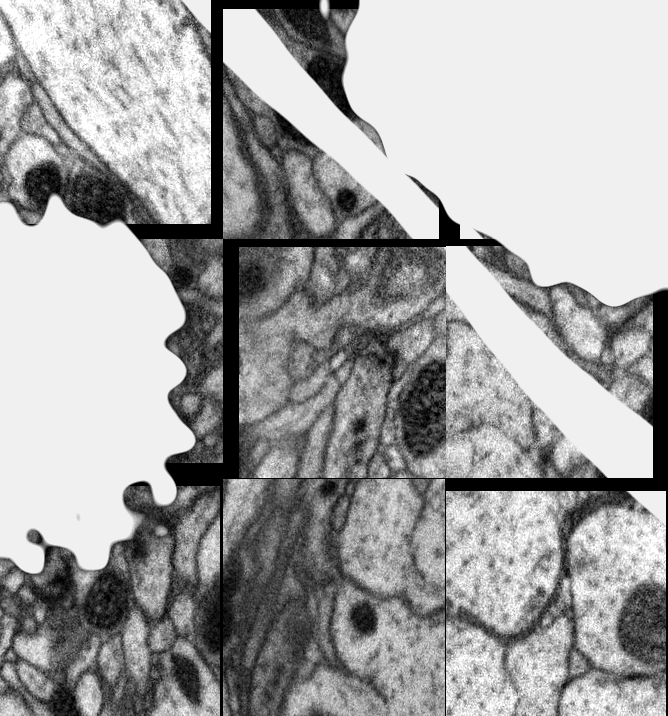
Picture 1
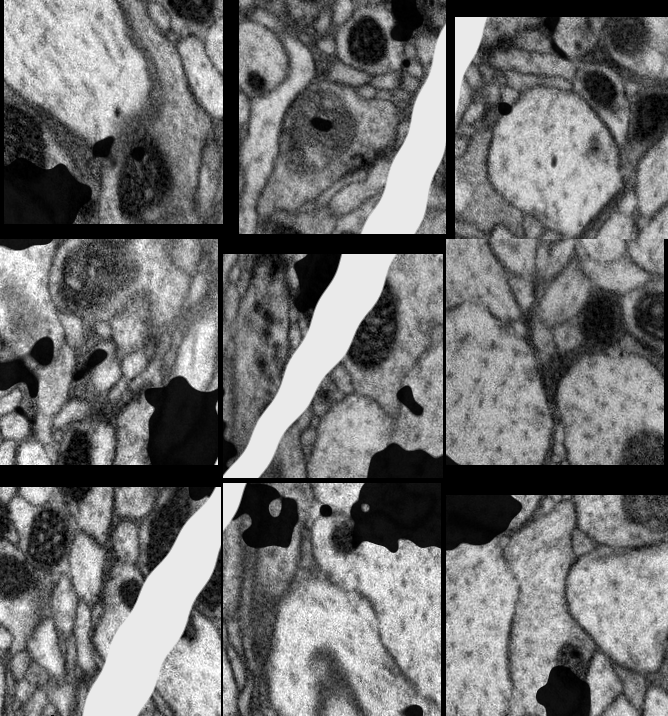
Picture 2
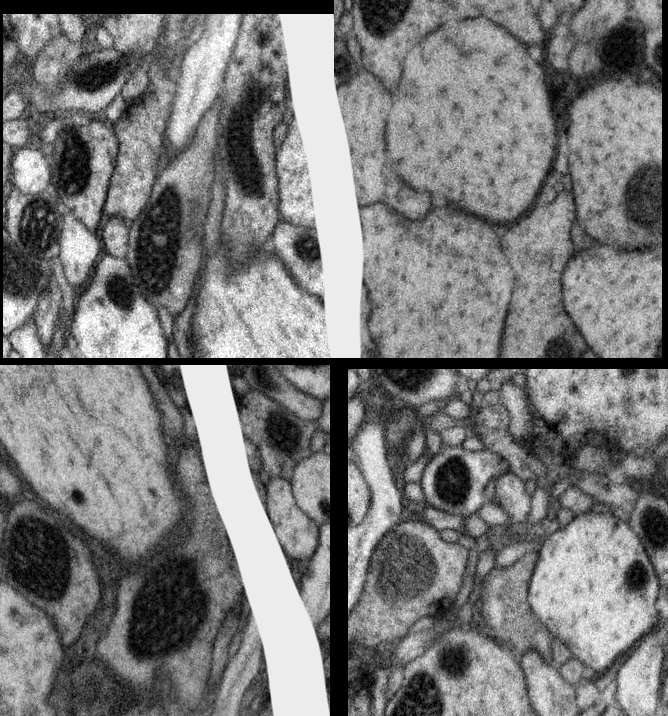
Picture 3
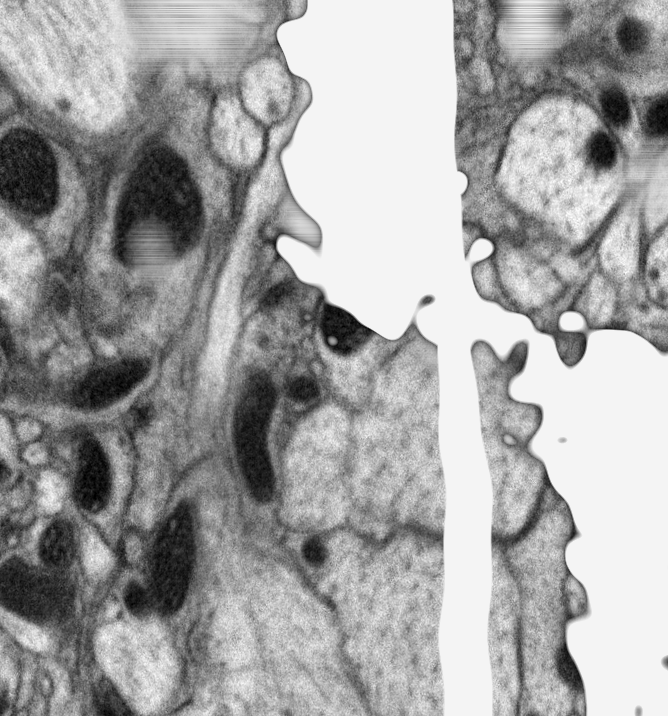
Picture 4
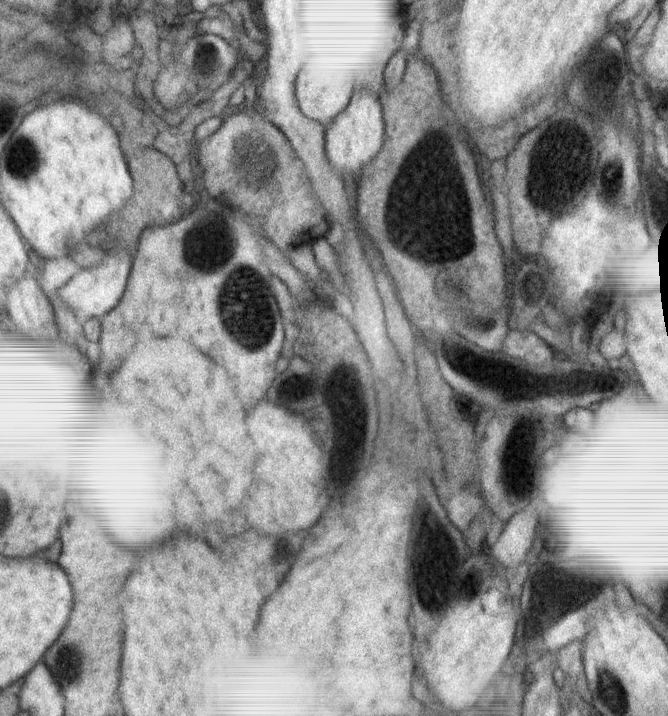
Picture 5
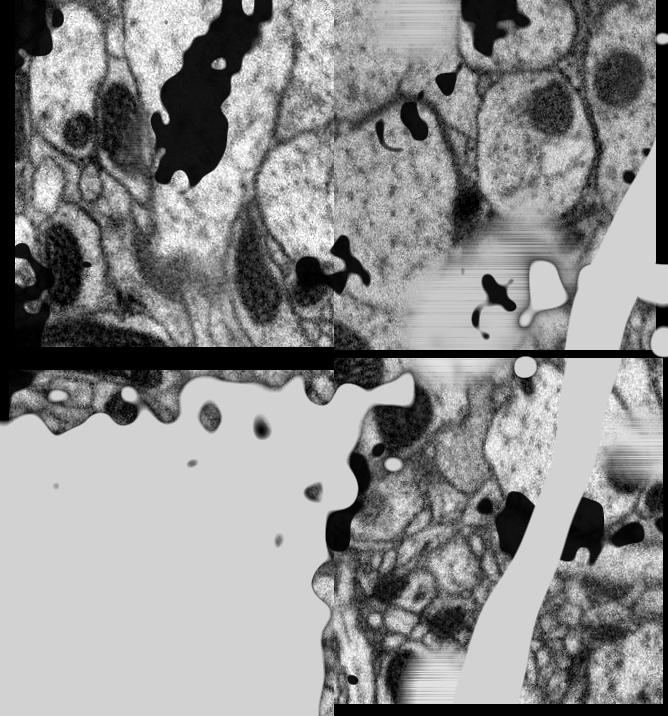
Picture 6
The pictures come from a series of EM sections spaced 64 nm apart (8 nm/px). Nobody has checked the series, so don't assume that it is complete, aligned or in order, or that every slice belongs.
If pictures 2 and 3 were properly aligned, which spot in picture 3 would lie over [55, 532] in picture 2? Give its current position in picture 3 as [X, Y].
[49, 222]

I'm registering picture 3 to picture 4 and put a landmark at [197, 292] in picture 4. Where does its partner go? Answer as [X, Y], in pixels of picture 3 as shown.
[199, 692]

